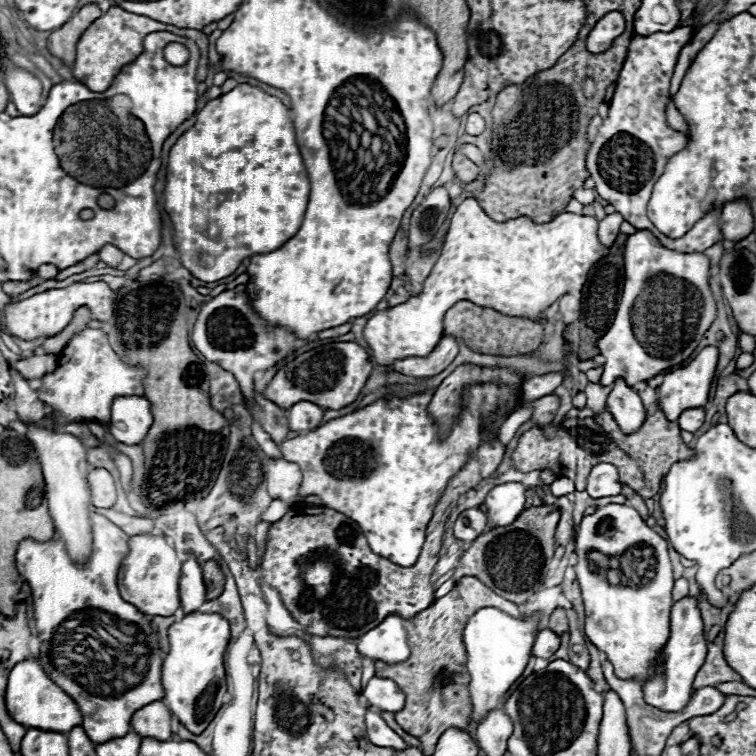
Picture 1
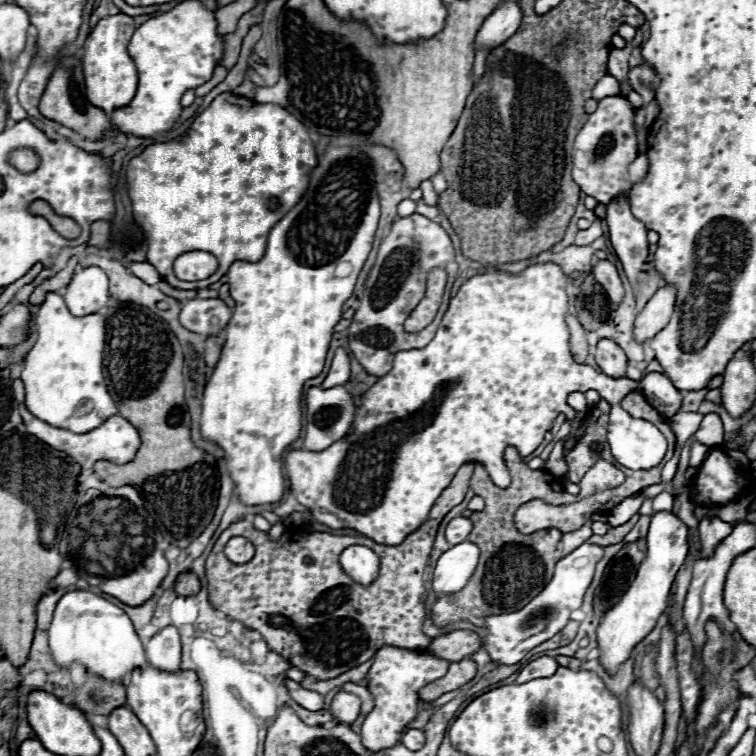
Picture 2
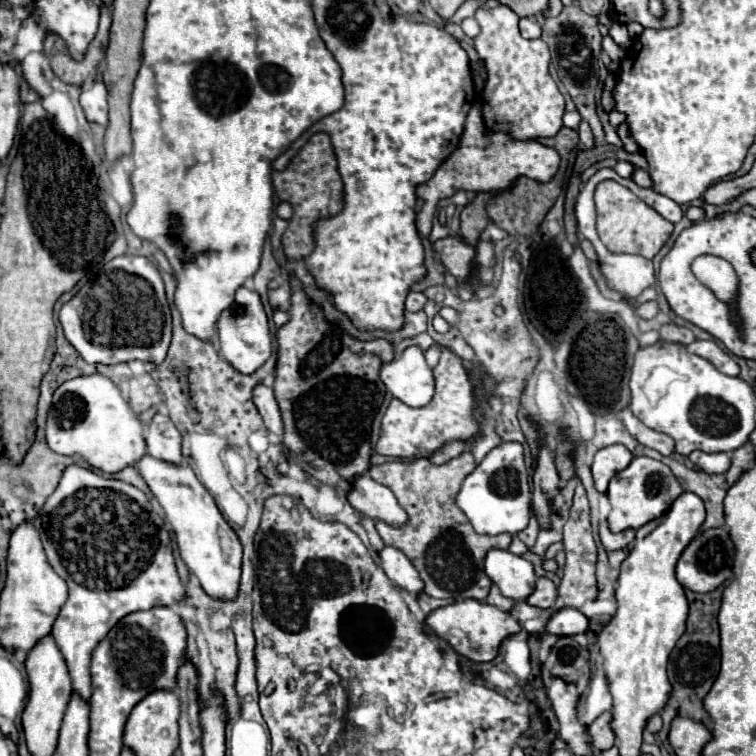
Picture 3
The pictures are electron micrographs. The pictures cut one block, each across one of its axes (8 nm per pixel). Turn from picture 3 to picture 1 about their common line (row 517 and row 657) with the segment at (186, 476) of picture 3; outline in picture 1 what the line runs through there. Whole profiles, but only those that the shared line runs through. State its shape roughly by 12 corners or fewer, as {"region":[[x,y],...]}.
{"region":[[170,626],[162,702],[198,736],[224,704],[230,626]]}

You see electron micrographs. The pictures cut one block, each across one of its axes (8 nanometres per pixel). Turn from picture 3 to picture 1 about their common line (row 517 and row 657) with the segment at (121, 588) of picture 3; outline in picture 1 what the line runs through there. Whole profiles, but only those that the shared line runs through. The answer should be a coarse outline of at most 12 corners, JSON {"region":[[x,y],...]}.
{"region":[[124,534],[22,540],[38,662],[94,744],[162,700],[150,616],[122,600]]}

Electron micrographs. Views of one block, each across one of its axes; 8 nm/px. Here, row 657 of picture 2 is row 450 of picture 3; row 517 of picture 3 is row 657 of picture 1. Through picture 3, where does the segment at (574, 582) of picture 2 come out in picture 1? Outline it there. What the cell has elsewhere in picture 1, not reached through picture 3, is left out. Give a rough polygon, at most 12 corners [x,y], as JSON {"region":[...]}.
{"region":[[482,608],[462,642],[470,724],[524,672],[540,612]]}

